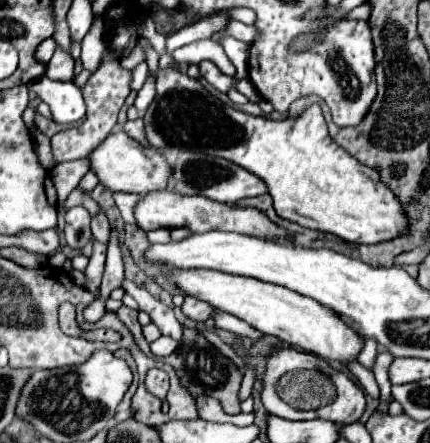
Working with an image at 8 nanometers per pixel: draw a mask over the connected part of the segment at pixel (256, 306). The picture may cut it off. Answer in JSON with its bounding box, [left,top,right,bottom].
[171,270,363,364]

